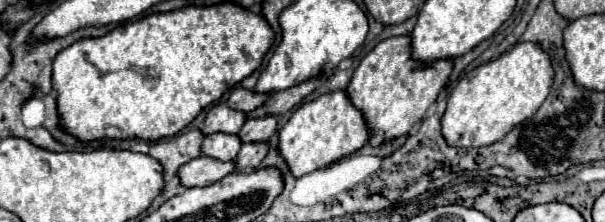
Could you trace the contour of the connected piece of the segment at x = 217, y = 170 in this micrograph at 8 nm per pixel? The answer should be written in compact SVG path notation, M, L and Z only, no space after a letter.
M201 155L185 163L179 169L177 177L183 187L205 187L223 179L229 173L233 173L233 161L217 163L217 159L205 159L205 155Z

